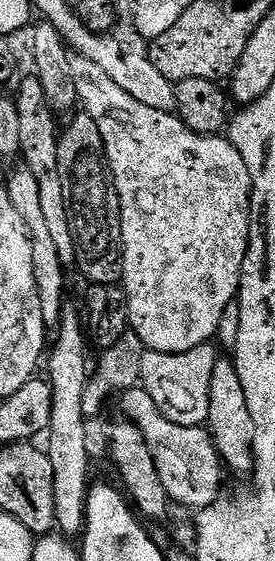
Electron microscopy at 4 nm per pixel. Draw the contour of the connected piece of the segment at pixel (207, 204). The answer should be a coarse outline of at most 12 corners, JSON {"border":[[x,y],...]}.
{"border":[[71,53],[120,196],[130,330],[222,326],[252,180],[226,136]]}

